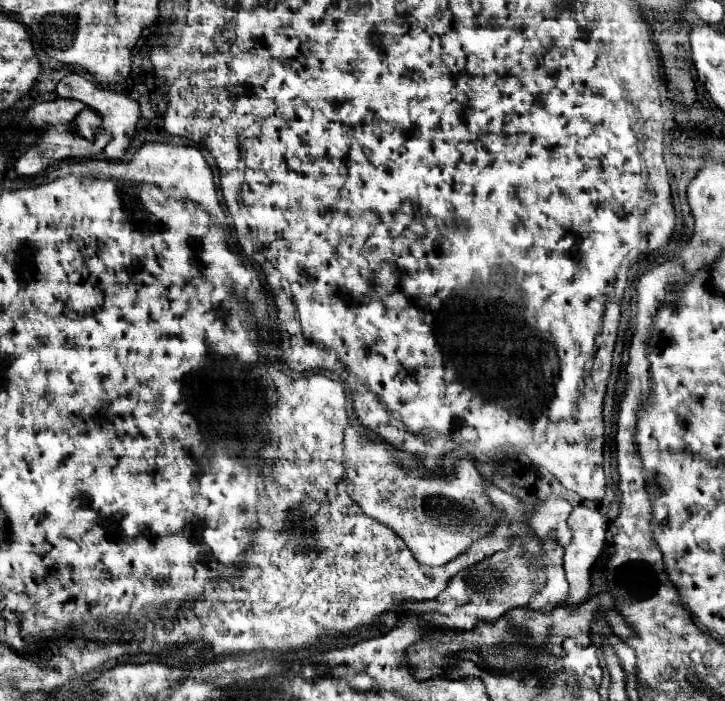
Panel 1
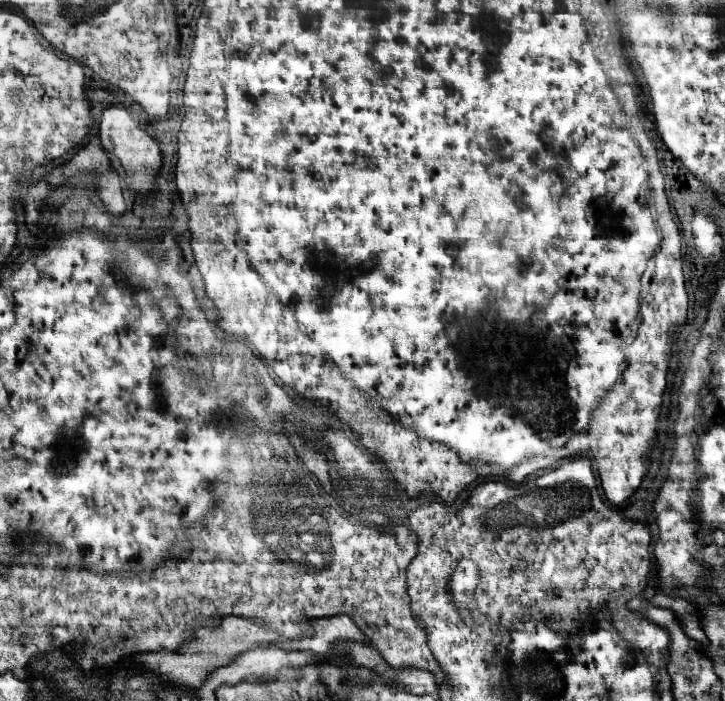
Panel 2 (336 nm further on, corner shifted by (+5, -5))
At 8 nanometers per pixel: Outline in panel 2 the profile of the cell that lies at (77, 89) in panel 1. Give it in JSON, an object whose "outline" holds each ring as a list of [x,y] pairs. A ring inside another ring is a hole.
{"outline":[[[111,103],[101,111],[99,139],[101,139],[103,149],[113,153],[115,157],[119,157],[121,165],[129,173],[127,179],[125,179],[129,189],[135,189],[139,193],[155,189],[155,177],[157,177],[157,173],[161,169],[161,151],[159,151],[157,141],[145,129],[141,129],[141,125],[137,123],[137,119],[133,117],[133,113],[129,111],[127,105]]]}

